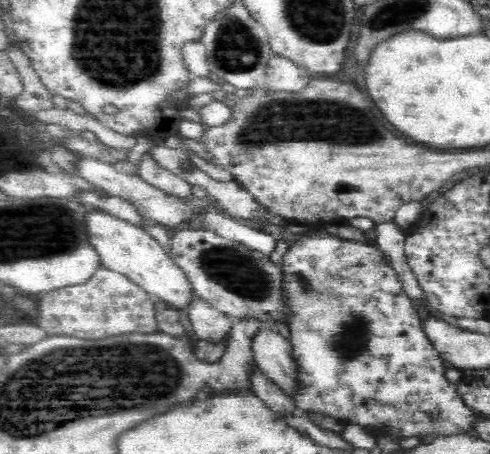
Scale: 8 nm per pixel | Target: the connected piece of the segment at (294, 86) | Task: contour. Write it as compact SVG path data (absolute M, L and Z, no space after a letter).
M275 54L269 59L266 68L266 90L298 93L312 78L308 68L296 65L292 60Z

